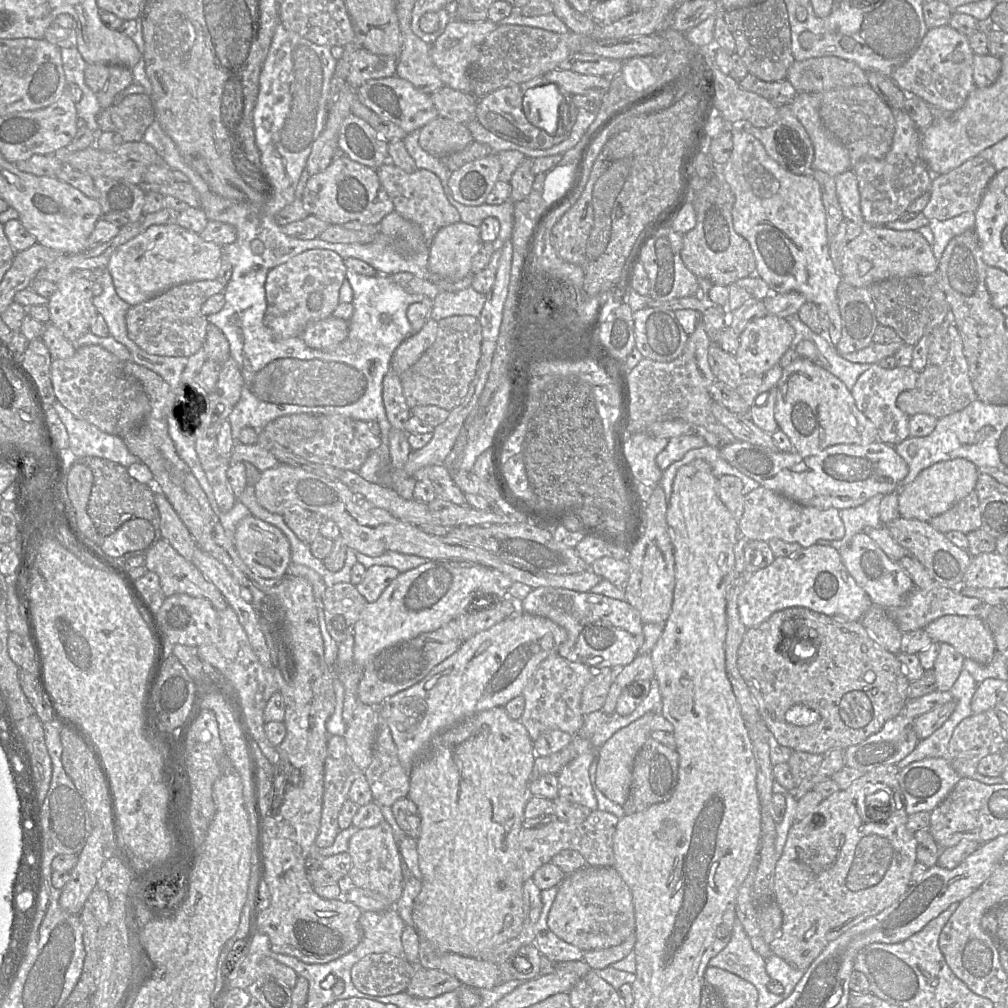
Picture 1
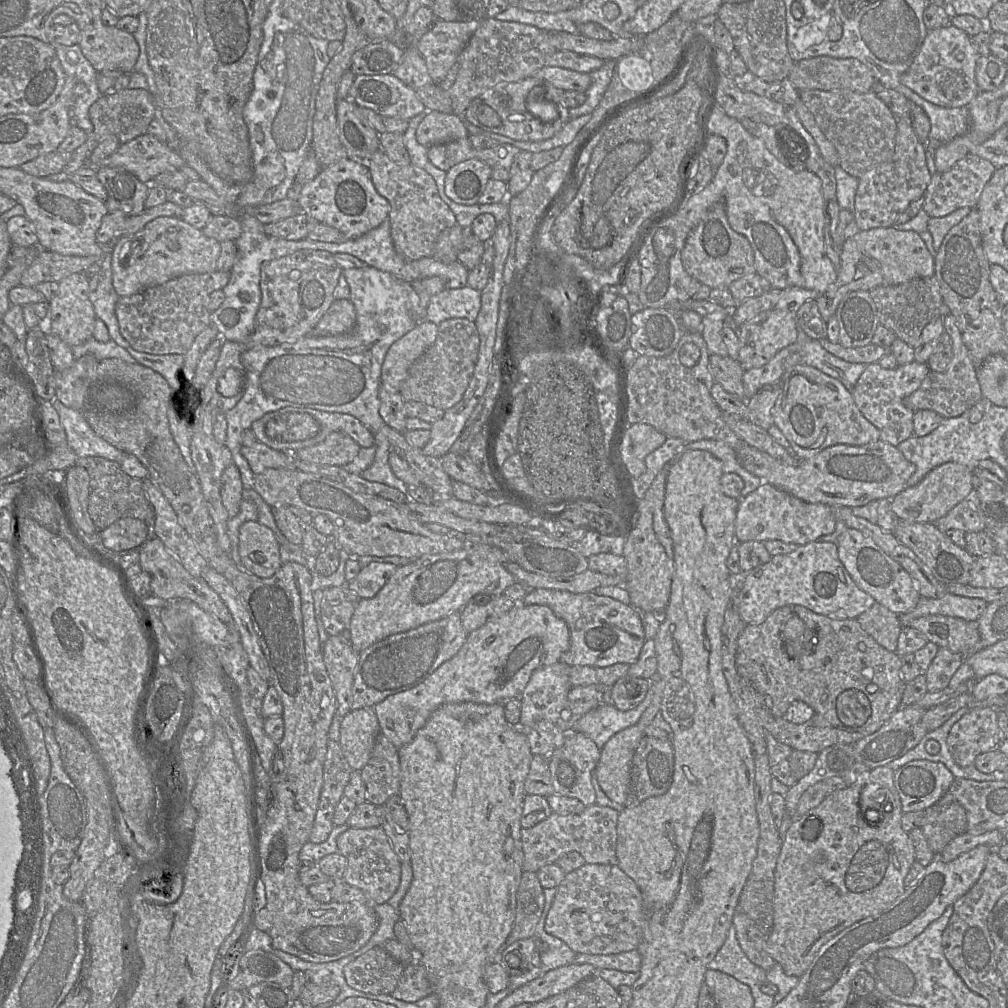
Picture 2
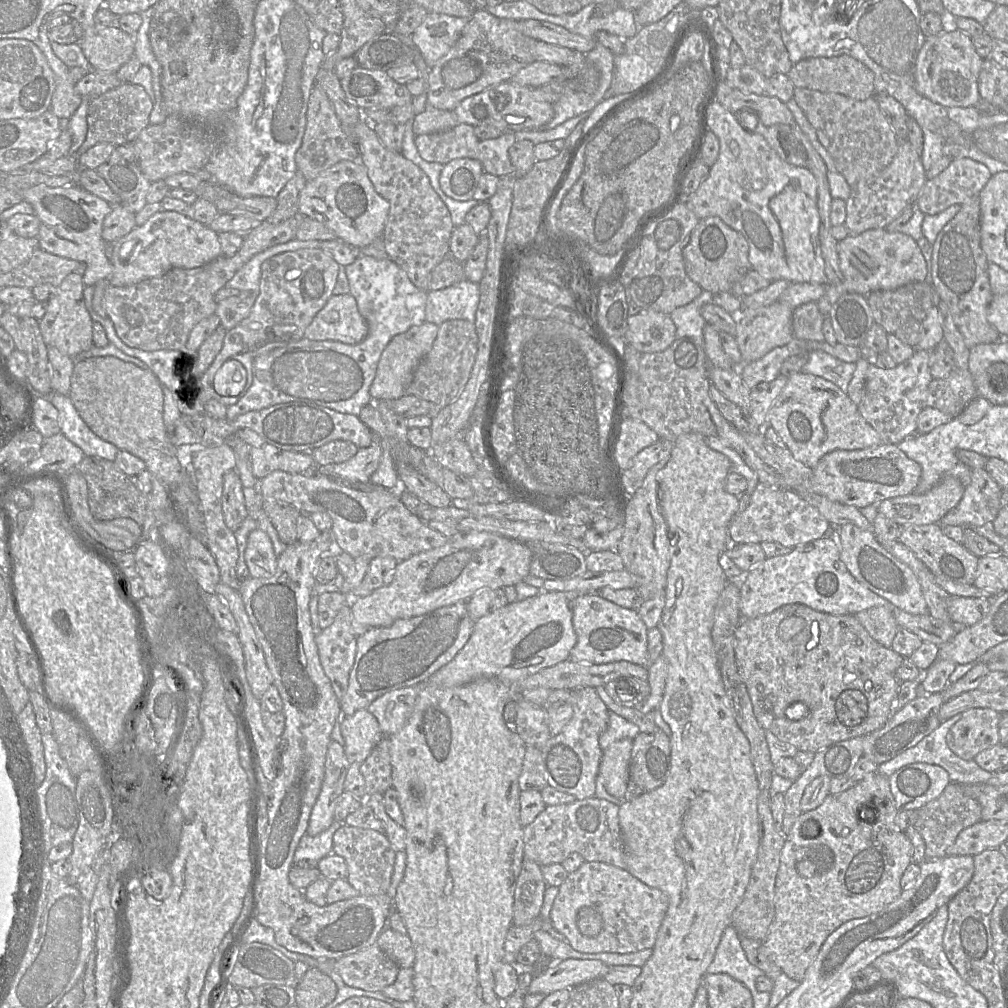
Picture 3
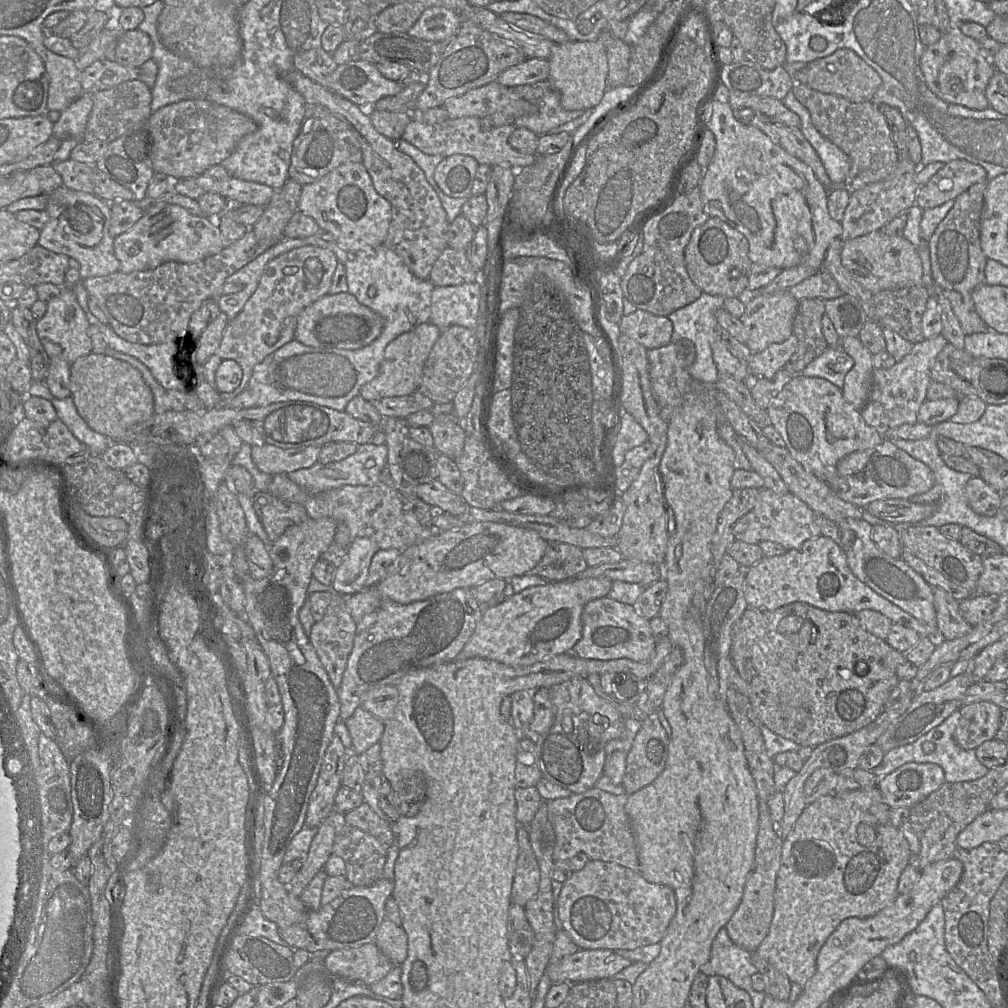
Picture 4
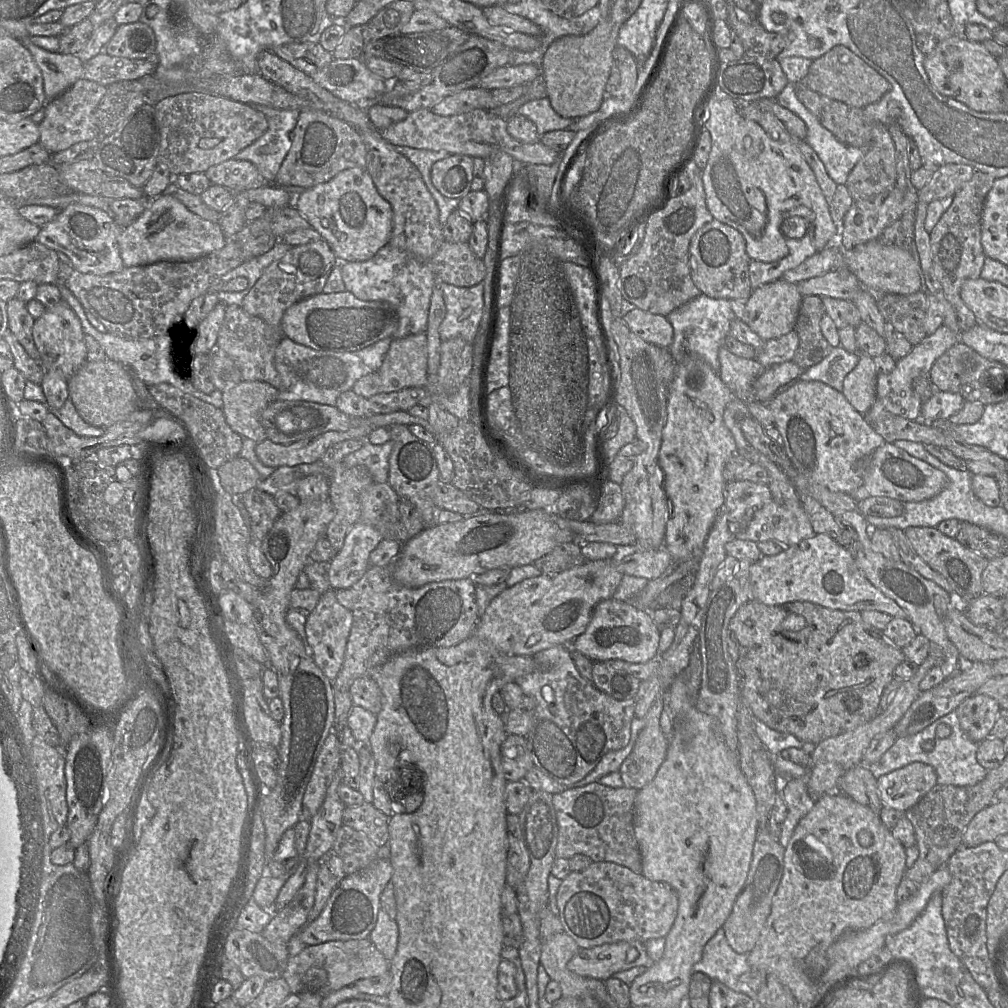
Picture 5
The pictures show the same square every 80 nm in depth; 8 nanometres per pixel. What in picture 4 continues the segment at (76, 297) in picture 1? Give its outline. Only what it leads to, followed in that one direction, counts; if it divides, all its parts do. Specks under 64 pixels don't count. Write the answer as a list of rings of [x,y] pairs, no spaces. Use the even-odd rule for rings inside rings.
[[[69,266],[59,295],[47,302],[46,313],[36,323],[38,338],[49,358],[60,357],[69,364],[92,353],[92,342],[88,335],[90,323],[73,291],[73,286],[80,281],[79,270]]]

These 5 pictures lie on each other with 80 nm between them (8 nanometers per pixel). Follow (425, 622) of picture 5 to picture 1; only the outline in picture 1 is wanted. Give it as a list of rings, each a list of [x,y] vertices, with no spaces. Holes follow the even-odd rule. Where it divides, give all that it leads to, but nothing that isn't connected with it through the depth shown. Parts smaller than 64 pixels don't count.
[[[453,619],[435,631],[420,634],[383,649],[362,669],[357,690],[358,701],[374,707],[380,706],[388,697],[424,679],[435,666],[456,652],[462,642],[458,636],[457,621]]]

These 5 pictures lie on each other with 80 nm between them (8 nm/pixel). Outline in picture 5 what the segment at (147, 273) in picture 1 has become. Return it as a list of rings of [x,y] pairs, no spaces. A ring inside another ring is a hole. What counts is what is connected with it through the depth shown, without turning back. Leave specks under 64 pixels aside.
[[[171,195],[146,200],[143,213],[118,237],[120,257],[125,267],[146,266],[158,262],[190,262],[222,249],[226,238],[218,223],[190,212]]]

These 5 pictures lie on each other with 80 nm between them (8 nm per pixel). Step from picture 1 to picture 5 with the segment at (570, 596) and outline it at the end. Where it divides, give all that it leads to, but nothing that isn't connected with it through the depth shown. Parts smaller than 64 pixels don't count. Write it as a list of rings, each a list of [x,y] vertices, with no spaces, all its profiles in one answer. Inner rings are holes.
[[[613,598],[600,601],[594,608],[585,631],[565,645],[570,652],[576,650],[592,661],[620,659],[630,663],[645,663],[657,654],[660,631],[649,611],[638,610],[630,603]]]

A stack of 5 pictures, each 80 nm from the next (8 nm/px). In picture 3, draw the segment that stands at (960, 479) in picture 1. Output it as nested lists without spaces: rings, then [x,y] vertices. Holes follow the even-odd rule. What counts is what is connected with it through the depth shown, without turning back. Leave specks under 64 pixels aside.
[[[946,477],[923,494],[912,492],[879,502],[878,513],[901,527],[938,523],[959,503],[964,489],[958,479]]]

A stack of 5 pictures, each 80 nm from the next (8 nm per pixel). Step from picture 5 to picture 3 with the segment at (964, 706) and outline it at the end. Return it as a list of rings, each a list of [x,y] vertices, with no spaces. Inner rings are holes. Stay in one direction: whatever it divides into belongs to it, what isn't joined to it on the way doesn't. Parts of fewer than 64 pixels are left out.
[[[988,707],[969,708],[949,729],[946,742],[960,758],[972,760],[983,750],[998,743],[1000,713]]]

